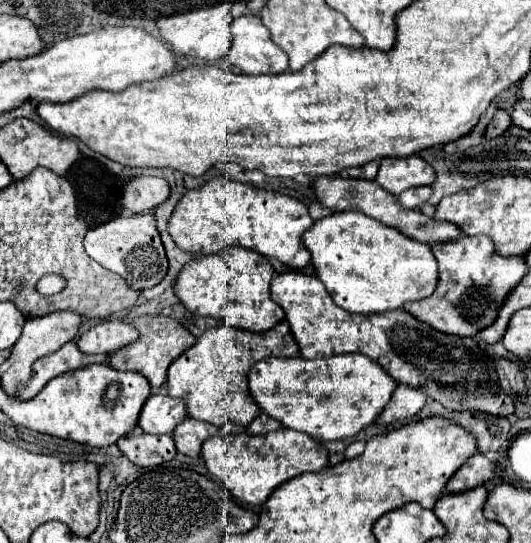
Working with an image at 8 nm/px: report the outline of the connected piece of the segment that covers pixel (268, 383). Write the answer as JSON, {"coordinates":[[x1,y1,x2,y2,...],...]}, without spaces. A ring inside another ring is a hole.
{"coordinates":[[345,353,313,361,307,361,303,357,267,357,249,369,247,381,249,395,261,411,277,419,283,427,303,431,319,441,337,441,357,435,363,427,371,425,379,417,379,413,385,409,397,387,397,383,391,381,383,367,379,367,375,361,367,359,361,353]]}

